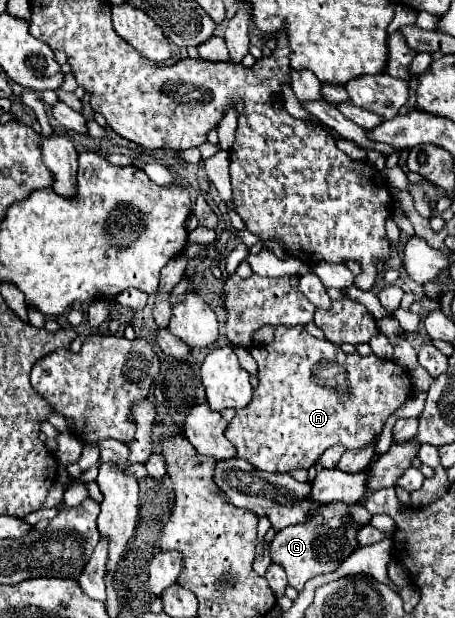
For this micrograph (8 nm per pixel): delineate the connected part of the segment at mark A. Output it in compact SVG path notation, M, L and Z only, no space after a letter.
M287 325L275 327L275 339L273 339L271 343L267 343L267 345L253 345L253 347L249 349L249 353L251 353L253 359L257 361L257 371L259 371L259 373L257 373L257 379L259 379L259 387L253 391L253 401L251 401L247 407L235 411L233 421L227 423L225 437L227 437L227 439L233 443L233 447L237 449L237 457L249 461L249 463L251 463L255 469L259 469L259 471L287 473L287 471L295 471L295 469L309 469L309 467L319 459L319 455L321 455L327 447L331 447L331 445L335 445L335 443L341 443L341 445L345 445L347 449L365 449L365 447L369 447L369 445L373 445L373 443L377 441L377 437L379 437L381 431L383 431L385 421L387 421L387 419L407 401L407 397L411 395L411 375L409 375L405 369L401 371L401 365L397 365L395 361L379 359L377 355L361 357L359 353L355 353L355 355L351 355L351 357L346 357L349 354L343 353L341 347L335 347L335 345L329 343L329 341L319 341L319 339L315 339L315 337L309 335L309 333L305 331L305 327L301 327L301 325L297 325L297 327L287 327Z

